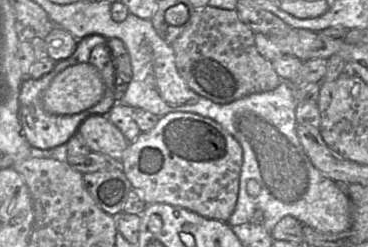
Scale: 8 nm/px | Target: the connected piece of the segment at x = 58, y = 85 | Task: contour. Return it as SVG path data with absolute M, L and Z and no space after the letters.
M89 63L69 66L60 72L43 94L47 112L73 115L96 105L104 96L99 71Z

